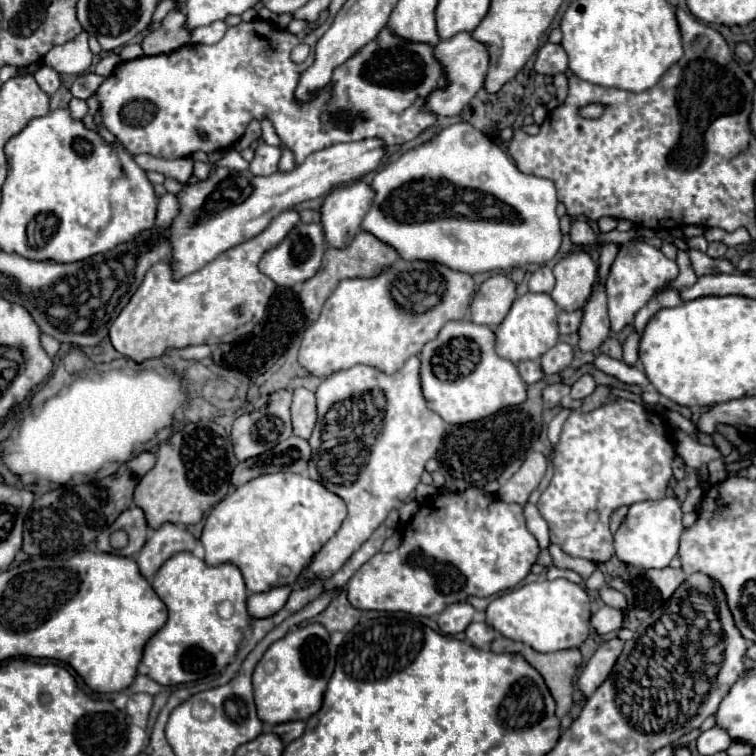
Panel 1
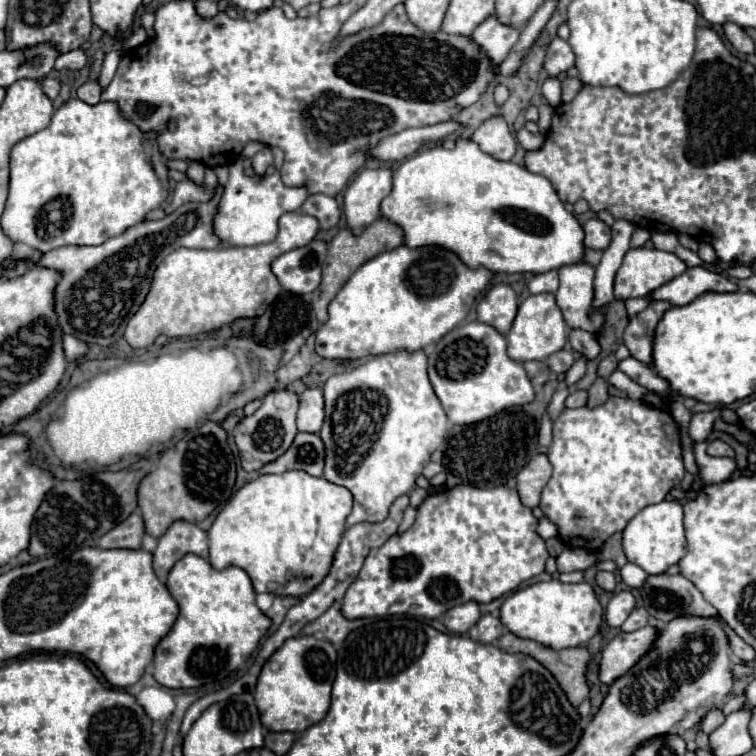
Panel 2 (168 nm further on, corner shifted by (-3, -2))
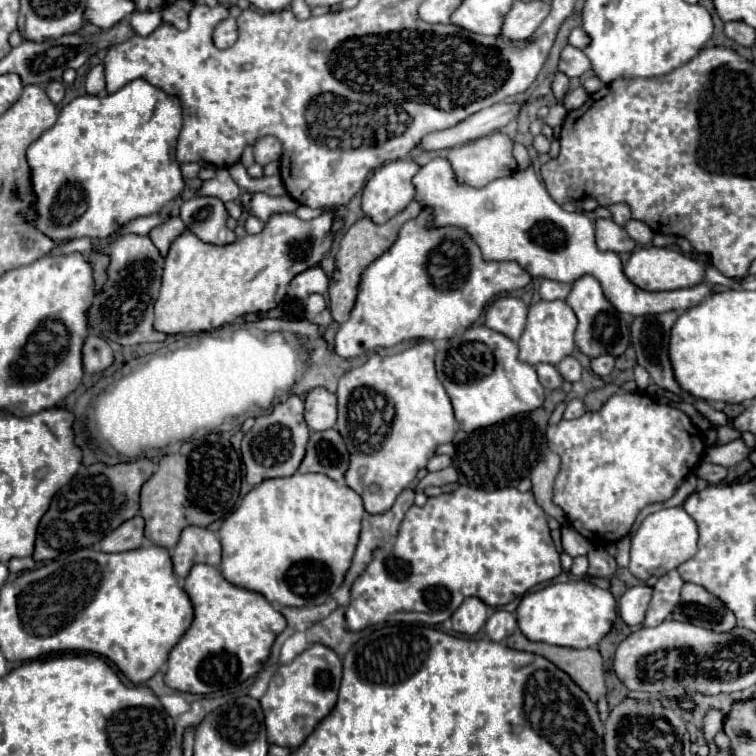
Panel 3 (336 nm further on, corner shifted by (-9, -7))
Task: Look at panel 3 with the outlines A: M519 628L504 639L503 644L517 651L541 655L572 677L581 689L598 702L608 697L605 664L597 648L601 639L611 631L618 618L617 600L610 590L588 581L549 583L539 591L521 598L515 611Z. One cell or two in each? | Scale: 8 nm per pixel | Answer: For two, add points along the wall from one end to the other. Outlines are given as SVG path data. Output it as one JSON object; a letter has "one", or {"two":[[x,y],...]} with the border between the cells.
{"A":{"two":[[518,629],[530,640],[571,648],[596,647]]}}

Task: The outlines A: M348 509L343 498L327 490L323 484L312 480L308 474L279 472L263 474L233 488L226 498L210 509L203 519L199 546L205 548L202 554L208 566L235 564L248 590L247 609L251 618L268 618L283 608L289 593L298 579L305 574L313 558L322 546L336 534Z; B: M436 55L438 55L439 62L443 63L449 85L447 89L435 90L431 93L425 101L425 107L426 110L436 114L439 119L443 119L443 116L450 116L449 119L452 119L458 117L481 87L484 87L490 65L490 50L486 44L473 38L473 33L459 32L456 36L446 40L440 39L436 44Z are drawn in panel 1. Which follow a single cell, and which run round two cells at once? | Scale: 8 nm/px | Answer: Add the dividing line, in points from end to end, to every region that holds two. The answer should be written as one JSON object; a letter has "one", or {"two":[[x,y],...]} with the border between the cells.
{"A":{"two":[[293,585],[279,585],[266,591],[249,594]]},"B":"one"}

